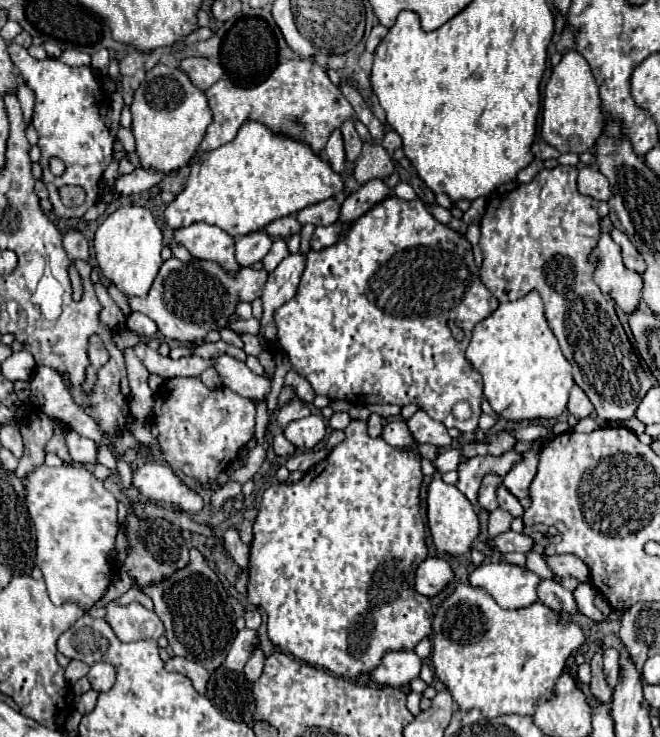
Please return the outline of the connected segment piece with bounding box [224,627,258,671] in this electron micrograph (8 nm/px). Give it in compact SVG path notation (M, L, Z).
M244 627L242 631L238 631L236 641L232 643L232 649L230 649L224 665L226 665L228 669L232 669L232 671L242 671L256 643L258 643L256 631L248 629L248 627Z

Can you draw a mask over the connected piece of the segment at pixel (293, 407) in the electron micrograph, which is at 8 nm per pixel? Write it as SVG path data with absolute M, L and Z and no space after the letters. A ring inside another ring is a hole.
M294 399L294 401L290 401L288 405L284 405L284 407L278 409L278 413L276 413L276 423L284 429L290 421L300 419L300 417L306 417L306 415L310 415L310 407L308 407L306 403L302 403L300 399Z

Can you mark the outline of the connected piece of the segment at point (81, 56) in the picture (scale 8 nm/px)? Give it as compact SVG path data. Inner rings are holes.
M72 47L62 51L62 55L58 57L62 63L66 65L72 65L72 67L80 67L80 65L90 65L90 55L88 53L82 53L78 49L72 49Z

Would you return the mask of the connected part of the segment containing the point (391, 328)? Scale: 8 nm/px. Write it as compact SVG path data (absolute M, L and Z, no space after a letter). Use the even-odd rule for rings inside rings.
M390 195L384 201L376 203L368 213L364 213L362 217L352 221L344 229L342 239L338 243L334 243L334 245L330 245L330 247L326 247L322 251L314 251L314 249L308 251L306 269L302 273L302 279L300 279L300 285L298 285L298 293L276 311L274 321L278 325L278 345L280 345L280 349L286 355L290 355L290 361L292 361L294 369L312 385L314 393L326 395L330 399L348 399L348 401L364 401L364 403L394 403L394 405L400 405L400 407L404 407L408 403L416 403L432 419L442 421L448 429L456 427L462 433L472 433L478 427L478 419L482 415L480 403L482 403L484 395L482 395L482 377L480 377L480 373L476 373L476 369L472 369L470 361L464 357L464 351L468 347L470 333L472 333L474 325L478 325L482 319L486 319L492 313L490 299L492 299L492 295L480 281L480 273L478 273L478 267L474 263L472 247L466 241L466 237L458 235L450 227L446 227L440 221L436 221L420 199L400 201L396 195ZM450 319L464 331L464 339L462 341L456 341L452 337L452 333L448 329L448 321ZM456 401L470 401L472 411L474 411L472 419L468 419L468 421L454 419L452 405Z

